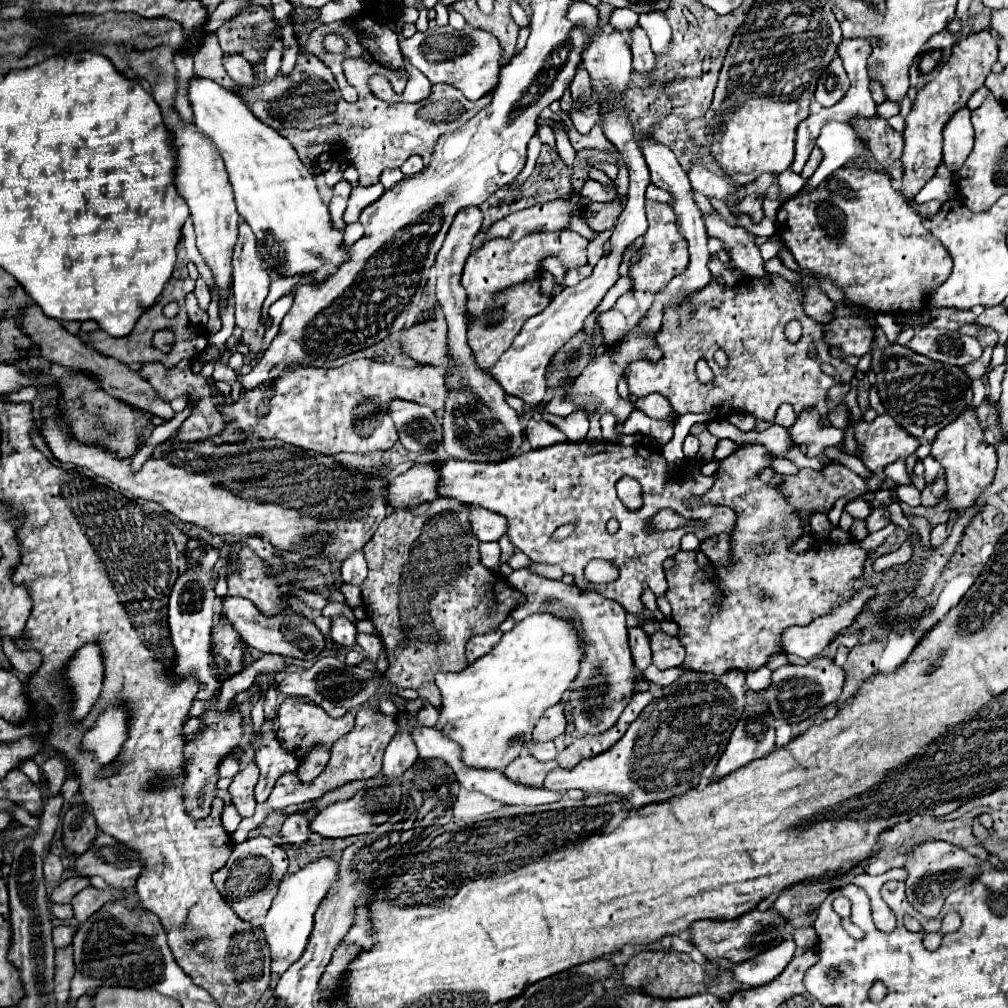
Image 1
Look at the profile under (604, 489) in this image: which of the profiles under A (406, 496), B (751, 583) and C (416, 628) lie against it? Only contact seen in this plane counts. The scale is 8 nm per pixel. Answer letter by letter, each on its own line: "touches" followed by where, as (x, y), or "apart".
A: touches (437, 478)
B: touches (734, 521)
C: touches (455, 499)

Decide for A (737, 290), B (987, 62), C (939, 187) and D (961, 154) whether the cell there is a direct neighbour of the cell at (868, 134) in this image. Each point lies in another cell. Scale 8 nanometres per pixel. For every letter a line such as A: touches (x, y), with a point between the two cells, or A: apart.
A: apart
B: touches (900, 158)
C: apart
D: apart

